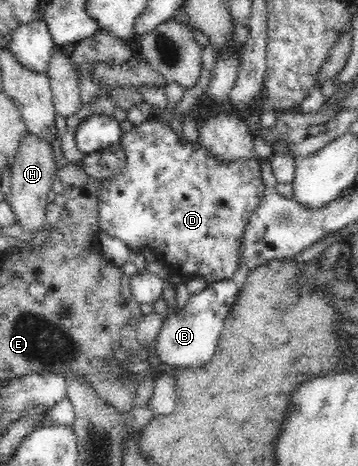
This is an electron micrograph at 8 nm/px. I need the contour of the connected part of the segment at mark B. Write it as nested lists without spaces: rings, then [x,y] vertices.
[[[232,279],[209,283],[201,292],[189,295],[186,306],[181,311],[169,311],[151,347],[152,358],[157,364],[186,369],[198,368],[210,362],[216,352],[225,318],[233,307],[239,290]]]

